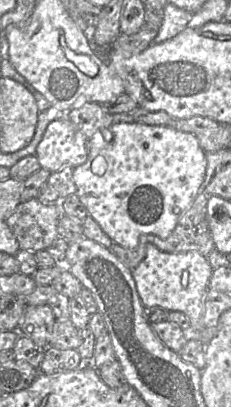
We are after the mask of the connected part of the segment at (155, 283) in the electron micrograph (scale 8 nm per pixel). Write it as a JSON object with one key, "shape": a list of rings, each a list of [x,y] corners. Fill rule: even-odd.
{"shape":[[[151,243],[146,244],[144,259],[132,270],[136,290],[144,307],[160,307],[167,312],[179,311],[190,320],[187,338],[199,338],[204,330],[203,311],[204,299],[208,290],[209,280],[212,275],[207,257],[196,251],[167,253],[159,250]],[[182,272],[189,272],[188,285],[181,285]]]}

